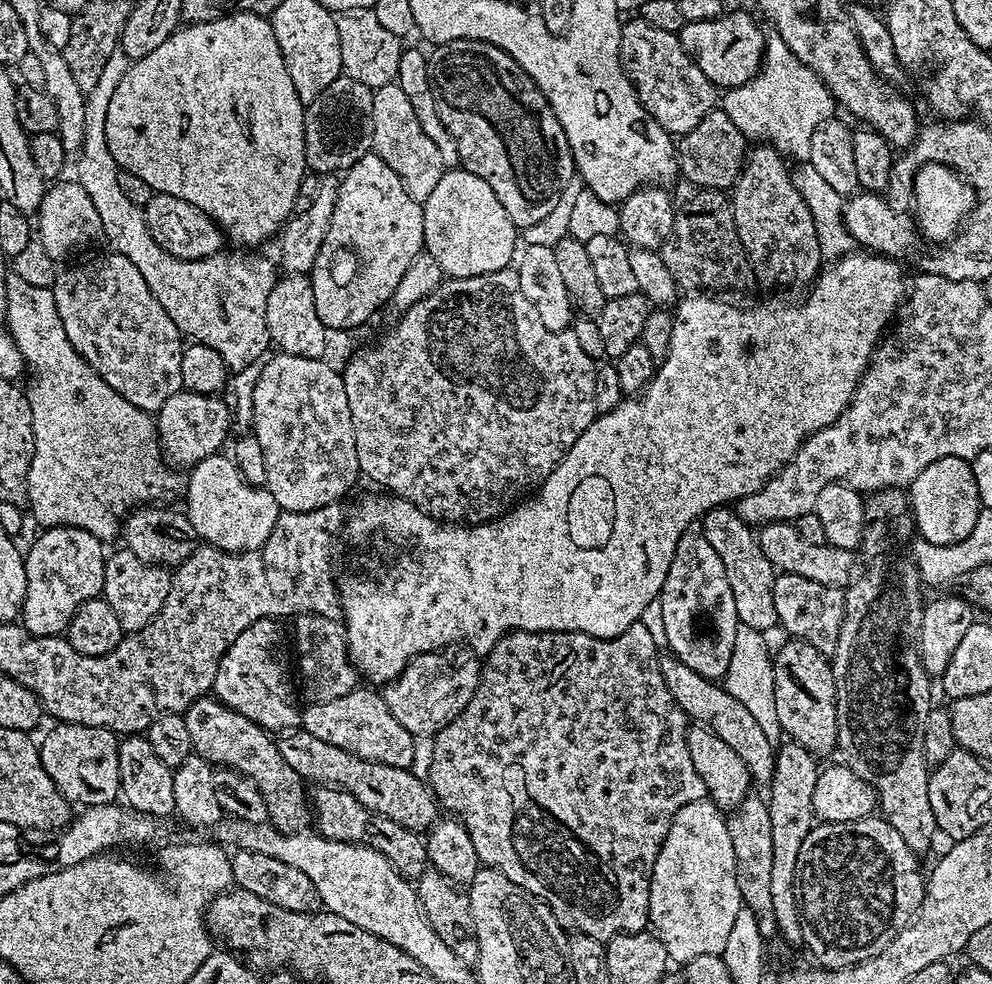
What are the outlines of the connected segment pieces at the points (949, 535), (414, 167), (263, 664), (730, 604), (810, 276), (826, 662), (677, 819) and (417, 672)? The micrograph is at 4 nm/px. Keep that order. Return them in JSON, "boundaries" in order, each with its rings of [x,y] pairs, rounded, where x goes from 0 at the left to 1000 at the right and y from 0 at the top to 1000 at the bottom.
{"boundaries":[[[[950,465],[925,486],[921,486],[913,503],[917,509],[917,523],[921,529],[926,548],[935,552],[968,552],[981,539],[983,533],[982,501],[984,500],[983,484],[980,473],[970,465]]],[[[398,83],[380,89],[375,95],[373,146],[378,158],[383,159],[385,165],[389,165],[389,169],[393,169],[393,173],[397,173],[397,177],[401,177],[401,181],[405,185],[409,197],[413,197],[413,201],[424,205],[429,201],[433,201],[438,189],[442,189],[442,181],[446,181],[449,174],[446,169],[446,161],[443,160],[438,144],[433,144],[433,140],[429,140],[429,136],[425,133],[425,128],[417,116],[417,108],[413,108],[413,100],[409,100],[409,95]]],[[[274,628],[257,630],[251,638],[244,640],[244,644],[240,644],[240,648],[236,648],[236,652],[227,661],[218,679],[216,696],[217,710],[240,726],[252,730],[252,734],[271,746],[297,741],[304,732],[300,720],[298,724],[293,709],[290,708],[286,683],[274,664],[278,659],[278,634],[279,631]]],[[[695,539],[683,547],[675,577],[671,579],[671,591],[663,607],[663,618],[664,614],[663,629],[669,637],[667,650],[673,653],[672,662],[701,685],[725,692],[735,677],[744,631],[740,608],[732,591],[732,579],[728,579],[728,567],[720,563],[709,540]]],[[[762,148],[753,155],[746,179],[736,192],[736,210],[744,246],[748,248],[750,260],[754,263],[757,279],[762,279],[766,289],[774,293],[806,293],[818,290],[828,275],[829,254],[823,241],[822,228],[815,213],[814,204],[798,189],[794,181],[791,160],[779,149]]],[[[807,650],[791,651],[778,667],[780,722],[785,743],[790,743],[797,755],[806,756],[814,764],[838,765],[843,758],[843,702],[836,668]]],[[[713,811],[688,819],[688,823],[683,823],[675,835],[653,897],[653,938],[667,961],[671,961],[674,977],[693,978],[704,971],[726,972],[747,922],[740,862],[736,860],[731,826]]],[[[424,665],[415,668],[402,687],[385,703],[393,726],[416,750],[420,748],[439,749],[440,745],[445,744],[455,732],[462,730],[462,726],[466,726],[466,722],[474,713],[474,709],[478,709],[478,701],[484,692],[485,676],[481,672],[480,675],[476,671],[468,671],[465,675],[444,675],[442,668],[443,666],[440,665]]]]}

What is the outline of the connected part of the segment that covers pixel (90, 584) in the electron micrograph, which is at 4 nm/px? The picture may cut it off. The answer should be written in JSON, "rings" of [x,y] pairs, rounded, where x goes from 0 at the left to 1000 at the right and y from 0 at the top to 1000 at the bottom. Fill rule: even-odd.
{"rings":[[[46,537],[29,555],[24,565],[26,602],[19,629],[29,646],[60,646],[68,639],[73,625],[89,610],[98,609],[105,601],[106,554],[95,543],[82,537]]]}

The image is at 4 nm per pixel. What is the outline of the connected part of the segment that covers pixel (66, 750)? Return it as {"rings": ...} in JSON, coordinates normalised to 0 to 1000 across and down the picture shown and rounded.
{"rings":[[[64,734],[57,735],[44,748],[44,753],[39,753],[38,763],[40,776],[48,790],[56,797],[56,802],[70,813],[70,816],[91,820],[97,818],[112,817],[120,808],[120,796],[116,792],[115,769],[117,748],[109,740],[87,738],[86,736]]]}

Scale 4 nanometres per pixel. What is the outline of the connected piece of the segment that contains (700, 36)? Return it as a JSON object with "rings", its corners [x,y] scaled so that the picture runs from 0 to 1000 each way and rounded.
{"rings":[[[750,12],[727,14],[718,20],[691,23],[683,34],[686,48],[706,69],[708,75],[723,90],[733,91],[748,87],[766,70],[770,55],[768,28]]]}

